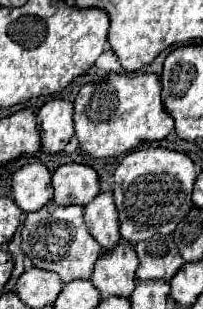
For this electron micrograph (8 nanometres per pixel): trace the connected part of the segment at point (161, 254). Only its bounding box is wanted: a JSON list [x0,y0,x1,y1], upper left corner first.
[135,235,183,281]

